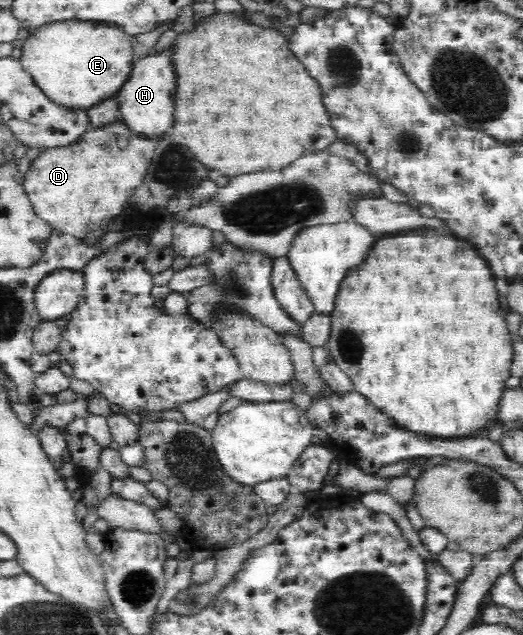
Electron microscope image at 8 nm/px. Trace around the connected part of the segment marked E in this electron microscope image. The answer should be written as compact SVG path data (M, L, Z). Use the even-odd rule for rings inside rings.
M55 19L30 33L22 45L20 64L54 102L89 108L115 96L126 82L133 62L130 35L108 22Z

